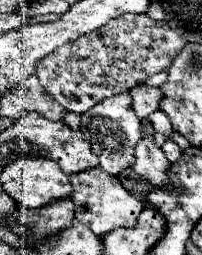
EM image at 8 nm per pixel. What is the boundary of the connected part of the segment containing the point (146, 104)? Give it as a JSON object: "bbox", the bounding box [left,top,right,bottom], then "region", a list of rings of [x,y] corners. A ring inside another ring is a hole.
{"bbox":[130,86,162,122],"region":[[[136,86],[134,90],[130,90],[134,102],[132,102],[132,108],[136,110],[136,115],[142,122],[154,110],[158,110],[158,104],[162,100],[162,90],[160,88],[152,88],[152,86]]]}

